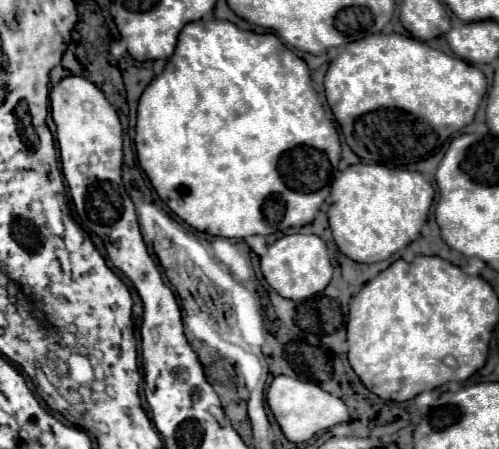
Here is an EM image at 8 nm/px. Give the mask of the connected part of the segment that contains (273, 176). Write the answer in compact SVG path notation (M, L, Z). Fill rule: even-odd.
M197 20L189 22L181 34L175 48L175 54L169 58L165 70L153 78L153 82L143 90L139 98L139 114L137 114L137 126L135 126L135 148L139 164L143 166L145 174L149 176L153 188L157 190L159 198L173 210L181 220L185 220L189 226L213 234L213 236L225 236L225 238L245 238L251 234L269 236L275 232L281 232L285 228L301 228L309 222L313 222L317 210L325 202L325 198L331 194L331 184L337 174L337 164L341 158L341 142L337 128L333 122L325 116L323 104L317 98L317 92L311 86L311 72L305 60L301 60L297 54L293 54L273 32L259 34L251 30L241 30L233 22L227 20Z

